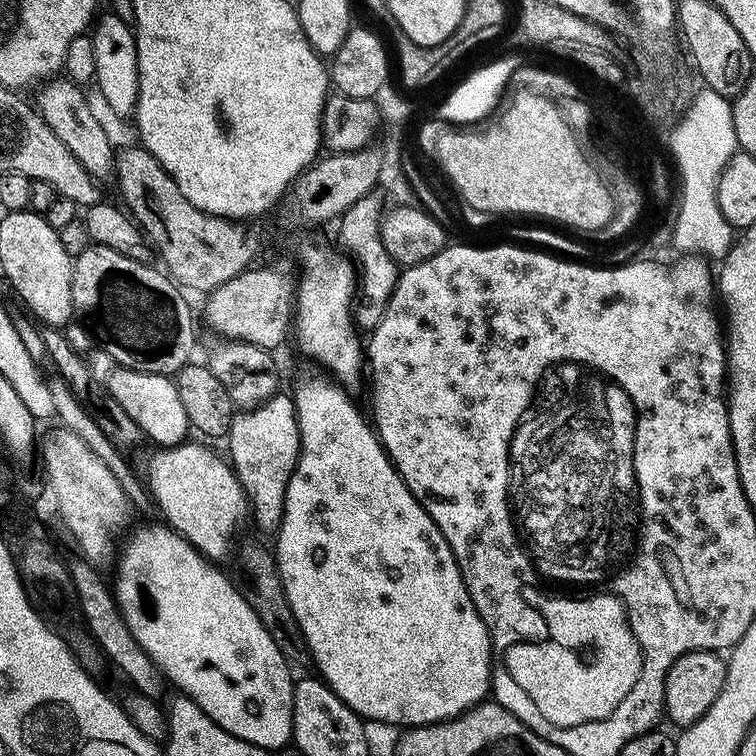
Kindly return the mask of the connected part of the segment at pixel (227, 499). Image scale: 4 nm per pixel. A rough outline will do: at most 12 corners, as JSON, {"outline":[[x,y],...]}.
{"outline":[[204,444],[160,448],[146,488],[163,523],[213,562],[250,512]]}

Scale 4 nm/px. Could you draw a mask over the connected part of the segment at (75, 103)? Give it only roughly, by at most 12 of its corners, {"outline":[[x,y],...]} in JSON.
{"outline":[[56,78],[40,90],[44,121],[96,181],[114,172],[112,140],[85,89]]}

